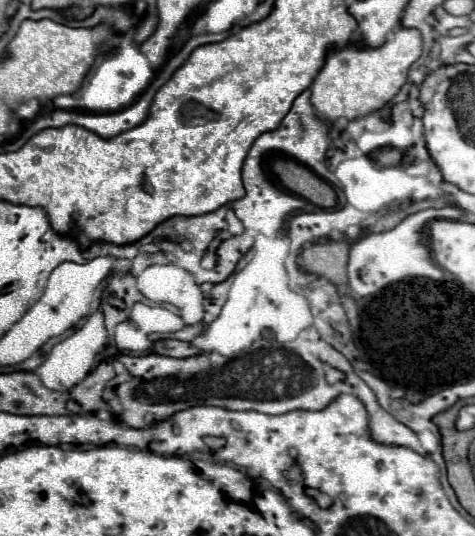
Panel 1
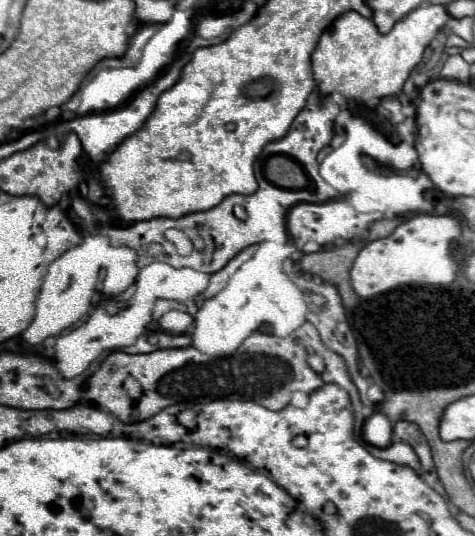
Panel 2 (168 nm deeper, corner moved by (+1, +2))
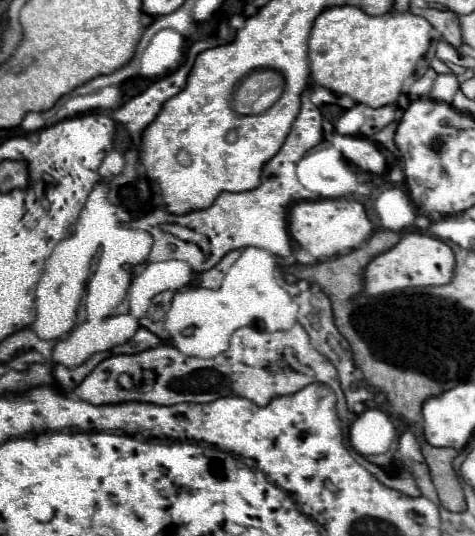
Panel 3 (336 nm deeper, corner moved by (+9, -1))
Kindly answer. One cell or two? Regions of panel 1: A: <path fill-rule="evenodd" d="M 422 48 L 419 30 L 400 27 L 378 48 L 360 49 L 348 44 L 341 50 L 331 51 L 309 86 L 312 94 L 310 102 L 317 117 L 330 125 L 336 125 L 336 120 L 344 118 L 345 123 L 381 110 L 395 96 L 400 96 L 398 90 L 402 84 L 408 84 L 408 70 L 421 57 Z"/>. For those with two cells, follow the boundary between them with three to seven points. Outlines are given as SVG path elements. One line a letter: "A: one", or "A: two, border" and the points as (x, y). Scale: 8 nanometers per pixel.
A: one

